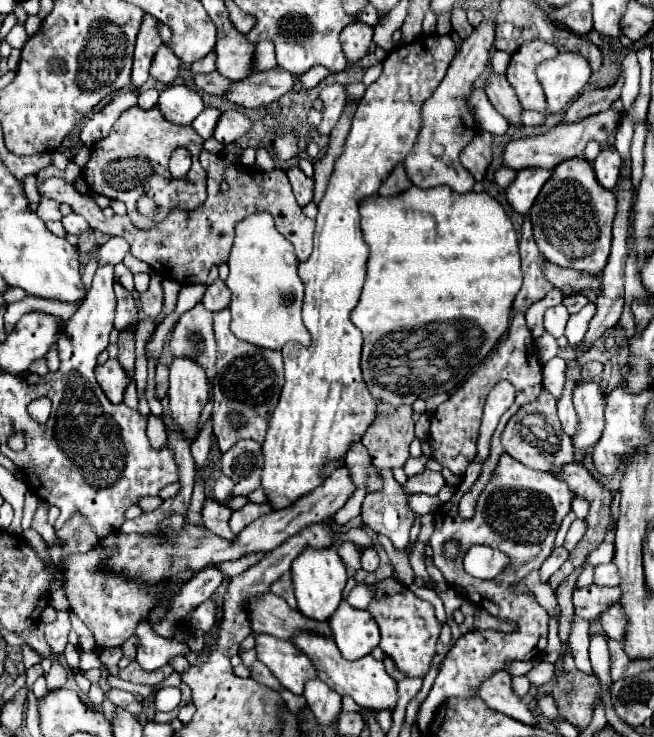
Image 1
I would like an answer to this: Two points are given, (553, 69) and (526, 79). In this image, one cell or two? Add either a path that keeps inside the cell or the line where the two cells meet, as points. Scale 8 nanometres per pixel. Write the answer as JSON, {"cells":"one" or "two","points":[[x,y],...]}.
{"cells":"two","points":[[545,113],[545,94],[541,82],[538,80],[536,70],[540,62],[556,57],[558,52]]}

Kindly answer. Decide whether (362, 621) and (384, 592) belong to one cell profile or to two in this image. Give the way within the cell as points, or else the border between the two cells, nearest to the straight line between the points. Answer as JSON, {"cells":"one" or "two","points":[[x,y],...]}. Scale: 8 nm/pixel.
{"cells":"two","points":[[367,610],[371,615],[373,615],[375,621],[377,622],[377,625],[379,626],[379,646]]}

